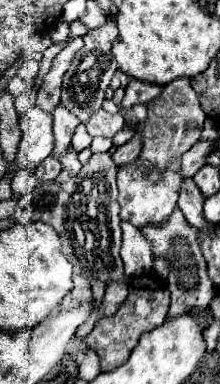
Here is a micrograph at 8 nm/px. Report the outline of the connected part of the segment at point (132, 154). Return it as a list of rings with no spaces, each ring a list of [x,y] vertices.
[[[135,132],[133,138],[127,144],[119,146],[117,152],[113,152],[113,162],[117,166],[123,166],[123,164],[129,164],[129,162],[135,162],[139,158],[139,154],[141,154],[141,134]]]

